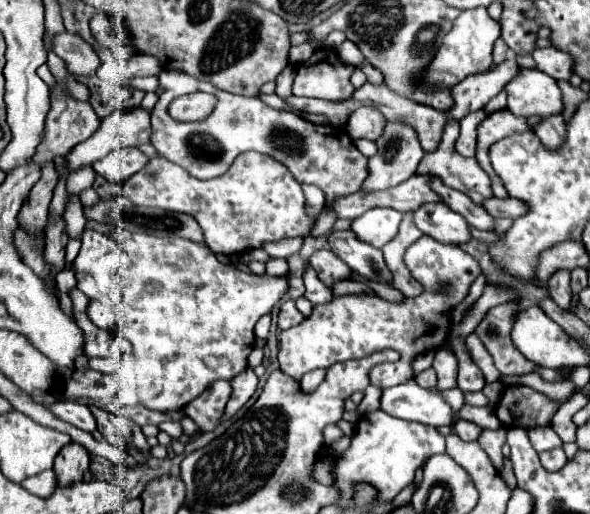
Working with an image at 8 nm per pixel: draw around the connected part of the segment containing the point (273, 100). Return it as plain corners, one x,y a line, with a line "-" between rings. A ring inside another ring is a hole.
258,93
258,97
266,103
266,105
270,105
270,107
274,107
274,109
282,109
282,111
292,111
292,109
288,109
288,105
286,105
286,101
282,101
278,95
264,95
264,93

